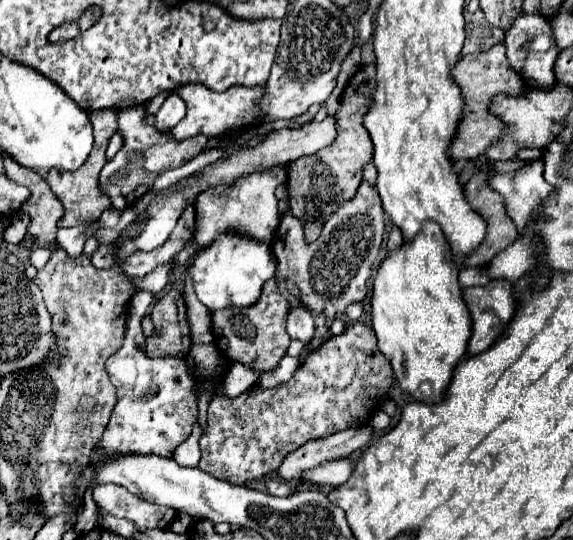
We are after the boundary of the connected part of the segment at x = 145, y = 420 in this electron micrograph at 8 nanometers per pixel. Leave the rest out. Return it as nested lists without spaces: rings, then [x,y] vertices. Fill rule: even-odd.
[[[137,290],[131,298],[123,346],[107,360],[107,374],[117,388],[117,404],[99,442],[99,462],[121,454],[155,454],[171,458],[175,448],[191,436],[197,424],[199,394],[193,390],[193,368],[185,358],[147,358],[141,320],[155,294]]]

